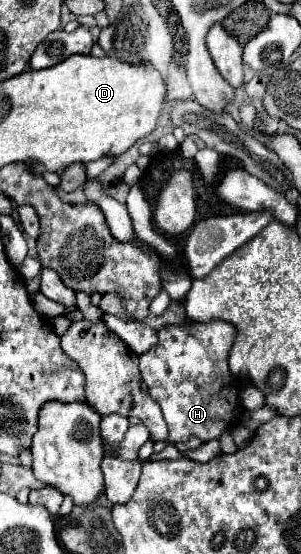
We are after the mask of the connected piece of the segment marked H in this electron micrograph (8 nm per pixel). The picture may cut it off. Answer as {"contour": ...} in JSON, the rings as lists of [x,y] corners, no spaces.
{"contour":[[[187,321],[187,323],[179,323],[179,325],[167,325],[163,329],[159,329],[159,341],[155,347],[151,347],[149,351],[145,351],[143,355],[139,355],[139,371],[143,381],[142,390],[145,393],[151,393],[153,401],[161,407],[163,417],[169,425],[169,435],[171,435],[171,443],[185,443],[191,437],[201,439],[203,443],[211,441],[211,439],[219,439],[223,431],[235,427],[237,423],[241,425],[241,417],[243,417],[243,405],[241,405],[241,397],[239,397],[239,379],[229,371],[229,353],[231,347],[235,343],[237,331],[231,323],[227,321],[209,321],[209,323],[199,323],[199,321]]]}

